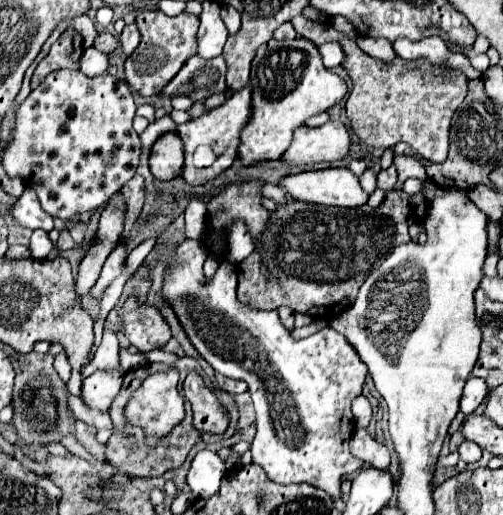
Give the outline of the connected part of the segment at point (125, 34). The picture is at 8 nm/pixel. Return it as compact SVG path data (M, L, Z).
M126 24L118 40L120 40L120 48L122 48L122 52L128 56L128 54L138 46L138 42L140 42L138 28L136 28L134 24Z

